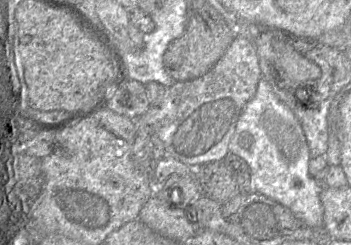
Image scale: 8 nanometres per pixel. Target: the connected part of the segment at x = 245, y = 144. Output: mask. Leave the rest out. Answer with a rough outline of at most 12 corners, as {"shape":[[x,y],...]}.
{"shape":[[263,77],[229,151],[251,194],[324,228],[324,185],[293,110]]}

